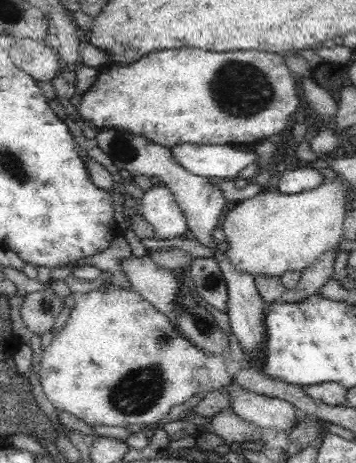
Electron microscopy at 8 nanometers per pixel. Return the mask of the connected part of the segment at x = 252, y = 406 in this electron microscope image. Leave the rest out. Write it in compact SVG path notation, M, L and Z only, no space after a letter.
M105 283L99 289L73 296L75 304L70 309L68 321L41 351L40 381L47 399L55 409L69 412L91 427L111 425L114 429L120 429L125 425L158 423L206 393L222 389L228 393L230 410L247 423L287 432L297 426L296 408L293 405L283 399L246 390L237 384L235 377L227 372L223 359L210 355L187 340L179 330L175 330L175 326L161 310L139 293Z

